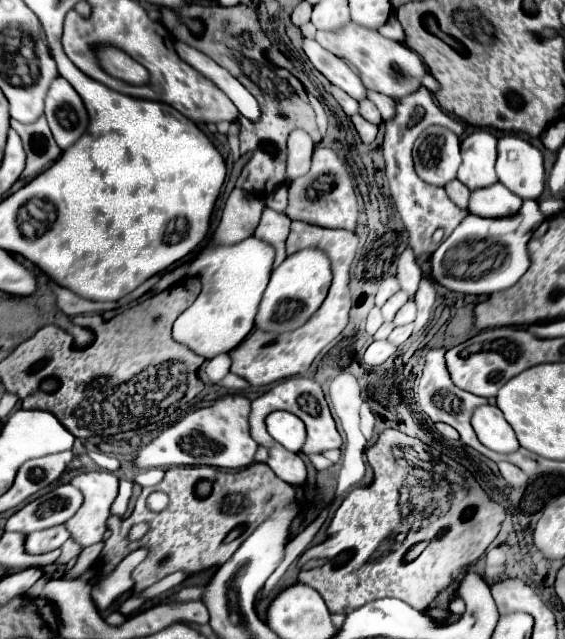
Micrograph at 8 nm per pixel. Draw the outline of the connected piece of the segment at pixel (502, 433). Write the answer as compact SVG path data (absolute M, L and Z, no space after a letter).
M497 405L477 407L471 417L471 425L479 441L497 453L513 453L521 447L515 437L515 431L509 427Z

